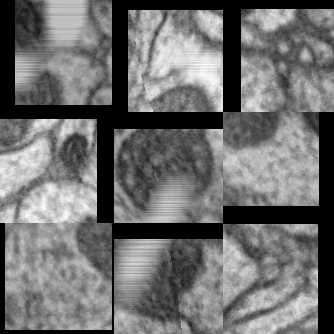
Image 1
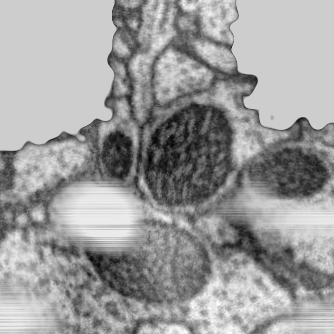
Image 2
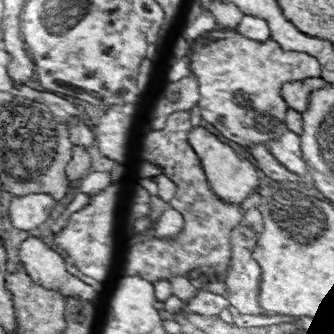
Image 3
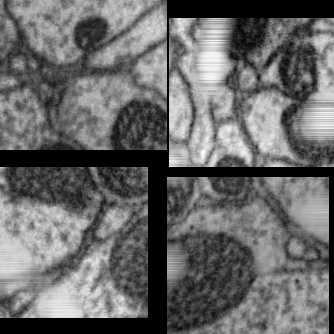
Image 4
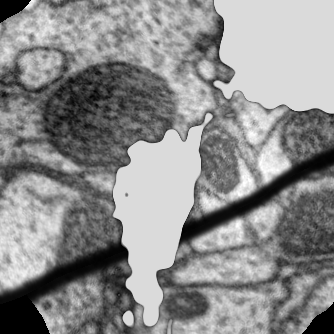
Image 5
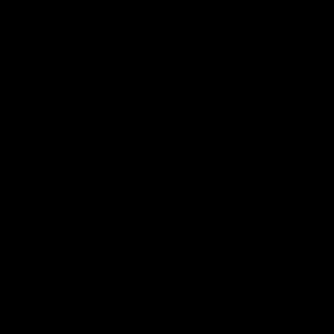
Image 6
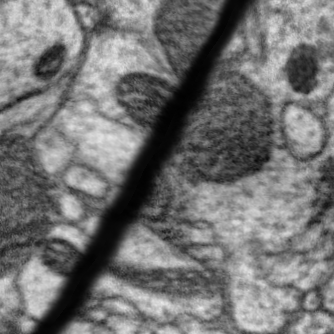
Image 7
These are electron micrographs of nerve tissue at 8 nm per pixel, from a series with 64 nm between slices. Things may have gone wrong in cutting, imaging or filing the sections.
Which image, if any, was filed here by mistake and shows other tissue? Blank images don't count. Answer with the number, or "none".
3

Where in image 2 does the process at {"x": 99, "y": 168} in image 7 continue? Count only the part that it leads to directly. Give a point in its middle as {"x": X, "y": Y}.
{"x": 181, "y": 74}

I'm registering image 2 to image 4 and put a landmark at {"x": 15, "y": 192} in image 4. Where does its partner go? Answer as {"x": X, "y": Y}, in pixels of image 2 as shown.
{"x": 322, "y": 191}

